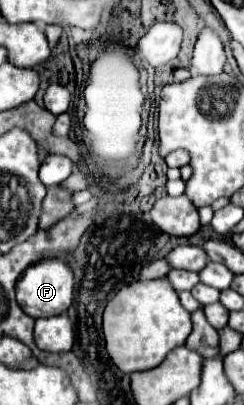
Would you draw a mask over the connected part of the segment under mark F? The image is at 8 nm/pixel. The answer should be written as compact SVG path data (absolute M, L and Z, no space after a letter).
M47 259L31 265L27 271L17 281L17 303L25 309L27 315L33 319L37 317L51 317L59 315L69 309L73 303L73 287L75 287L75 277L71 267L63 259Z

